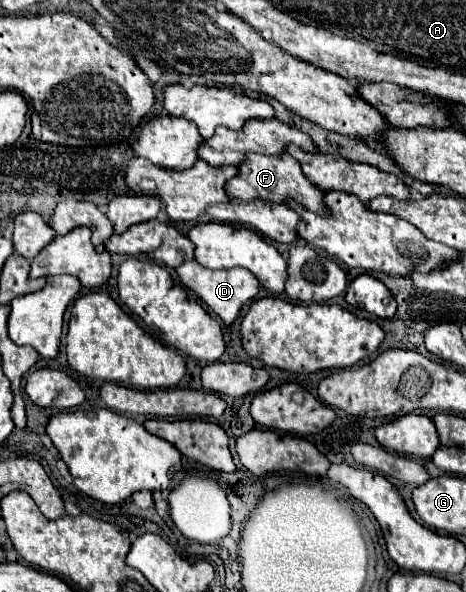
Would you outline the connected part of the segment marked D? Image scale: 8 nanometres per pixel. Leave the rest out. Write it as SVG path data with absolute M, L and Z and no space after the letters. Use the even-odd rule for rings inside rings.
M186 261L184 265L180 265L176 269L176 273L178 273L180 283L186 289L190 289L192 293L196 293L210 307L210 311L216 313L226 325L230 325L238 317L242 305L246 301L254 299L258 295L258 291L260 291L258 279L248 269L240 269L240 267L228 269L228 271L224 271L224 269L222 271L214 271L214 269L208 269L208 267L198 265L196 261Z

